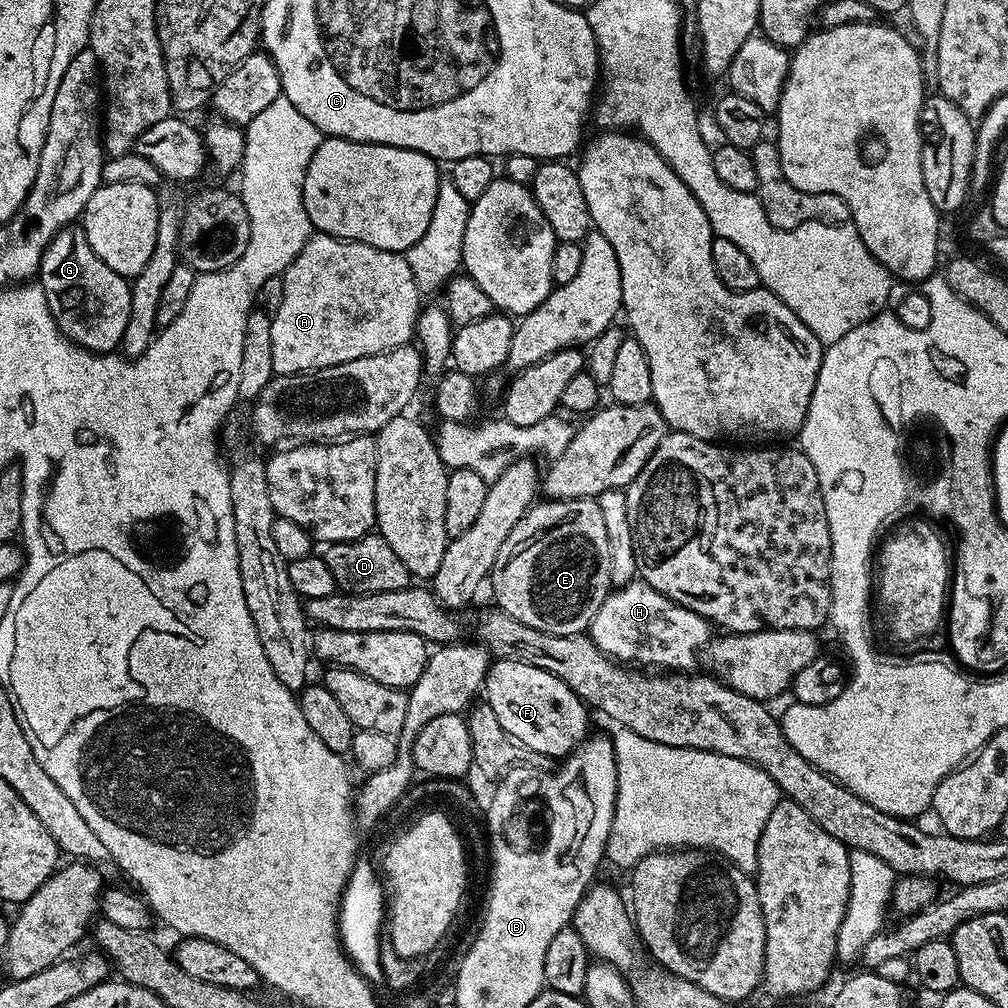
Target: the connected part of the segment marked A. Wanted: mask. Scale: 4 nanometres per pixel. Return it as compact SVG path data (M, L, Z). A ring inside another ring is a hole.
M314 234L306 242L306 246L302 246L298 258L294 258L294 262L290 262L290 266L285 270L283 278L285 294L283 295L282 306L279 306L276 311L271 313L272 325L270 326L273 370L277 376L297 376L299 372L317 372L319 368L338 366L342 362L354 362L354 358L366 358L374 354L389 352L390 349L407 344L413 339L416 331L416 318L419 316L422 307L422 297L418 286L414 282L414 274L410 274L410 266L401 253L378 250L374 246L363 244L357 240L339 240L333 236Z

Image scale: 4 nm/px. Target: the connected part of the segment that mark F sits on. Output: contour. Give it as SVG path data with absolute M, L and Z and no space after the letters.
M493 659L484 679L482 696L490 710L494 710L498 722L502 722L502 730L506 730L521 749L529 748L540 756L568 756L590 735L588 705L574 694L574 690L570 690L570 686L566 686L566 682L562 682L562 678L546 670L538 670L538 666Z

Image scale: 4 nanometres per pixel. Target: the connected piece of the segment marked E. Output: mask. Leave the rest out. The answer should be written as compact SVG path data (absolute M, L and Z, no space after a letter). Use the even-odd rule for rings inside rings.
M545 499L528 509L526 515L510 530L502 550L492 567L490 588L495 607L542 630L546 634L579 636L591 625L598 614L602 602L607 598L612 583L610 582L610 541L606 539L606 525L602 518L599 499L554 500Z

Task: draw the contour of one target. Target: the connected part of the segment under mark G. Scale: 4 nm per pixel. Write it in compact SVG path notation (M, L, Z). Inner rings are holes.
M79 223L67 224L62 230L54 234L54 238L46 246L40 259L38 273L40 289L46 294L46 302L50 306L50 314L56 319L61 334L67 336L79 348L91 352L112 354L120 348L120 339L126 330L126 318L130 318L130 294L132 293L129 281L118 275L90 246L83 227Z

